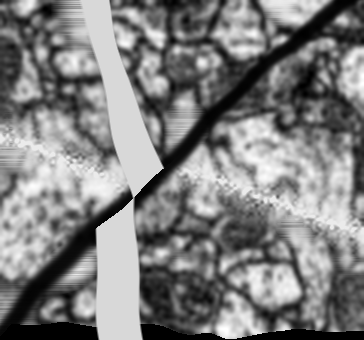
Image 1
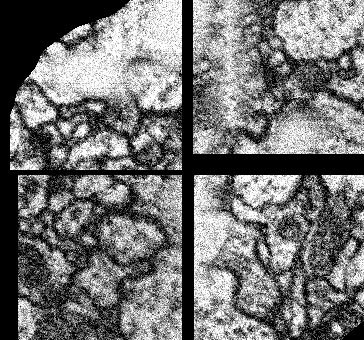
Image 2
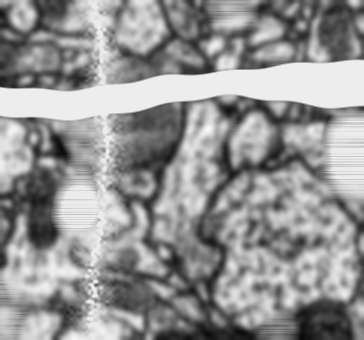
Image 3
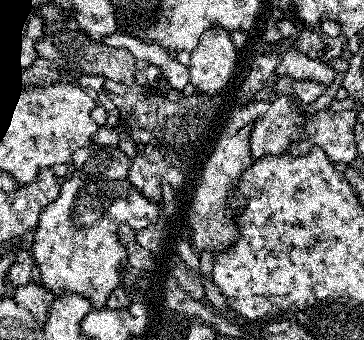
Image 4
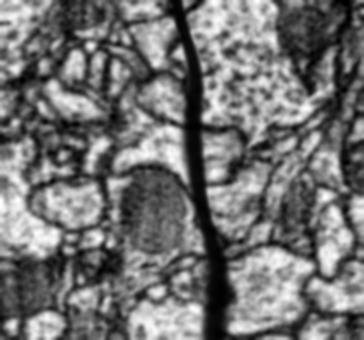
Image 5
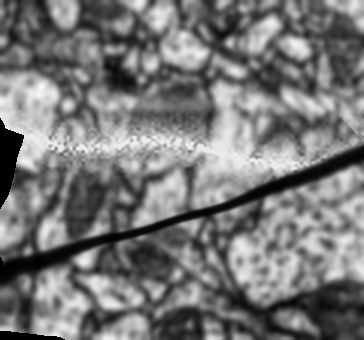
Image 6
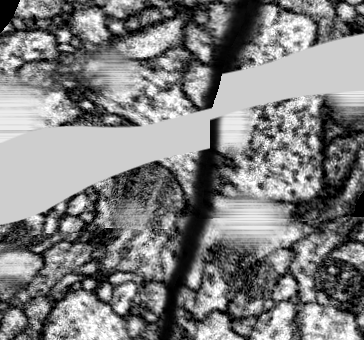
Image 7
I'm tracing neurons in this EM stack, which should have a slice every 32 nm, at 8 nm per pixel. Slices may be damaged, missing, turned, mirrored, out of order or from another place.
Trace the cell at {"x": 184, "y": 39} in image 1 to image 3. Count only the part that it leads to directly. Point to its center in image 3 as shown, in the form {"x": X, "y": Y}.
{"x": 183, "y": 19}

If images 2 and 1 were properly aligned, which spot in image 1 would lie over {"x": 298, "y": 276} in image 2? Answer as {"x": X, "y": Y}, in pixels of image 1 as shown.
{"x": 199, "y": 227}

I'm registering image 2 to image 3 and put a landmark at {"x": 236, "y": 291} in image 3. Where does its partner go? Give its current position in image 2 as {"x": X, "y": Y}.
{"x": 254, "y": 339}

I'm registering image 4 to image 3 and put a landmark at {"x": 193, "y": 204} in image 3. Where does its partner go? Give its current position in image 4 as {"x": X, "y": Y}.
{"x": 213, "y": 179}

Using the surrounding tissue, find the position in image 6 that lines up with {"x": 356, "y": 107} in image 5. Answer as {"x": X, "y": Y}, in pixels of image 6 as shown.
{"x": 238, "y": 325}

